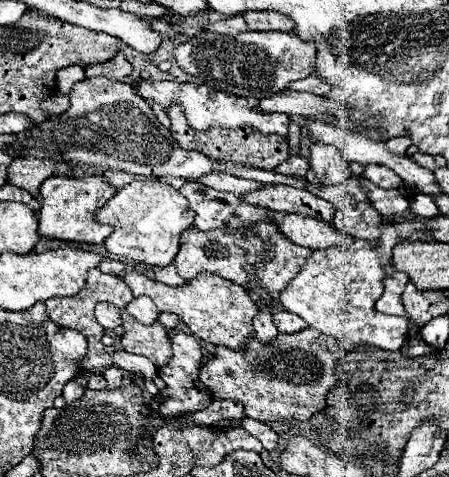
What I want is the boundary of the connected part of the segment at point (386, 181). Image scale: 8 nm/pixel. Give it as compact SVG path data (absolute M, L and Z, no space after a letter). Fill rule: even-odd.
M367 164L363 176L373 184L377 184L379 188L399 188L403 184L403 180L399 180L399 176L391 172L391 168L383 168L379 164L371 164L371 166Z

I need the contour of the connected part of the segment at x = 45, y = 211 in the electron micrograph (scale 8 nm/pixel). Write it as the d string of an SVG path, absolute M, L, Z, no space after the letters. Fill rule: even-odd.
M53 176L41 184L41 210L39 210L39 228L37 232L45 238L57 238L65 242L85 242L85 244L103 244L105 238L113 232L111 226L99 224L95 212L113 198L115 188L111 188L101 176L83 176L83 178L65 178Z

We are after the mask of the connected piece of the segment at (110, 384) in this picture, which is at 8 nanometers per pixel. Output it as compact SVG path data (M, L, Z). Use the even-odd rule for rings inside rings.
M107 368L107 370L103 372L103 376L105 376L105 380L107 380L107 388L109 388L109 390L117 390L117 388L121 386L123 376L121 376L121 370L119 370L119 368Z

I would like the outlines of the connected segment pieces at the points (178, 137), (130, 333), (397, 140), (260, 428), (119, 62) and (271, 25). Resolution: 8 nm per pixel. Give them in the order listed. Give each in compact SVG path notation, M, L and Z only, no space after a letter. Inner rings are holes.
M171 106L167 114L171 118L171 136L183 150L199 150L205 156L211 156L211 160L221 160L231 164L249 164L251 168L265 168L265 170L273 170L277 164L289 158L289 144L281 136L261 136L259 132L251 128L243 128L243 130L211 128L207 132L193 132L187 126L187 120L179 106Z
M121 309L121 318L125 328L125 334L119 338L121 346L131 354L147 356L157 368L161 368L163 362L171 358L171 338L167 328L163 328L163 324L159 322L143 326L135 322L125 309Z
M407 136L394 137L387 142L389 150L395 154L403 155L406 153L407 148L412 144L411 140Z
M243 418L243 428L253 434L267 452L275 452L277 450L277 444L279 444L279 436L277 432L273 432L265 422L259 422L259 420L253 420L253 418Z
M117 52L111 60L107 62L99 62L99 64L91 64L85 68L85 76L93 78L93 76L107 76L113 80L127 80L127 76L131 76L133 66L125 60L123 52Z
M245 12L243 18L249 30L259 30L259 32L291 32L295 26L291 18L279 12Z

